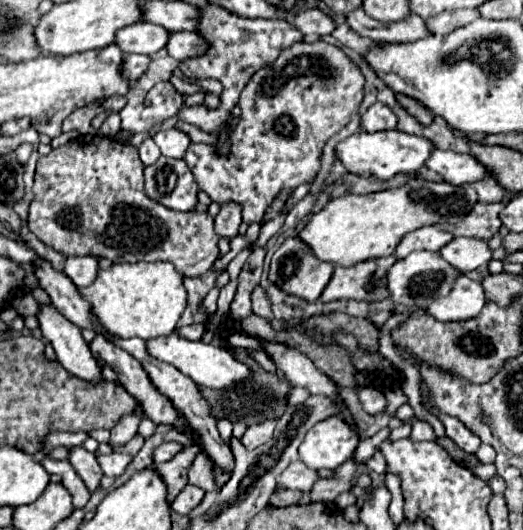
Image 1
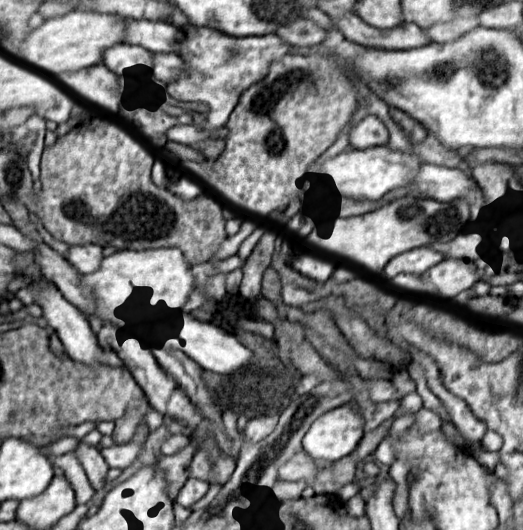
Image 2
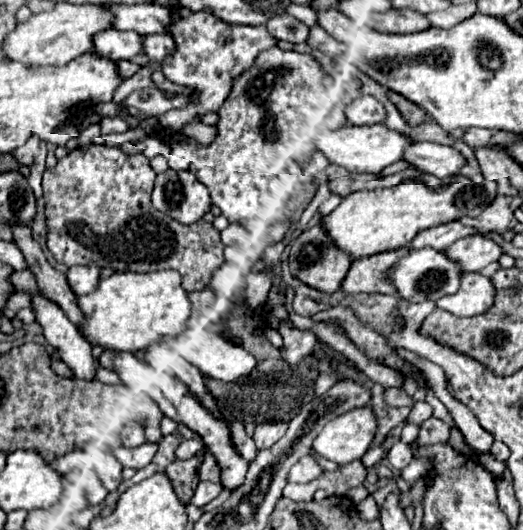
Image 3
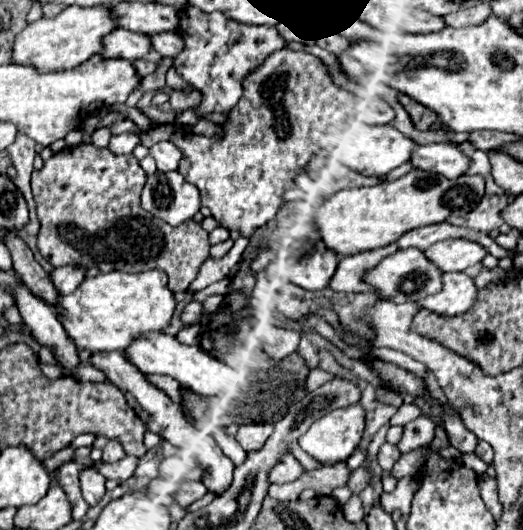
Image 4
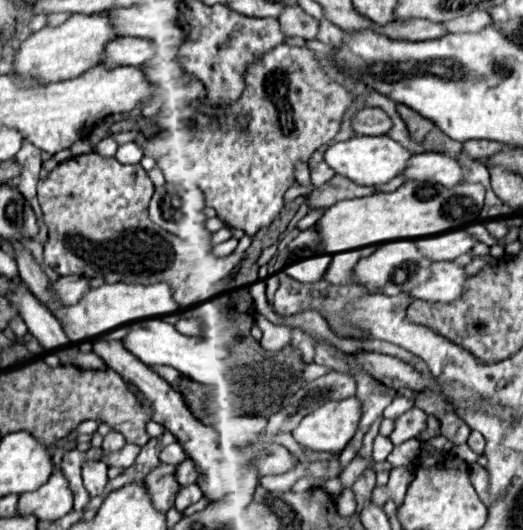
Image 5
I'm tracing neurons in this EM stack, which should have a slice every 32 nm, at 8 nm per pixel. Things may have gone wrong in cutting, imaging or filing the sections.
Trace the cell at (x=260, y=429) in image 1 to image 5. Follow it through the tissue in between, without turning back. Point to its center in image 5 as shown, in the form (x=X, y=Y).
(x=247, y=432)

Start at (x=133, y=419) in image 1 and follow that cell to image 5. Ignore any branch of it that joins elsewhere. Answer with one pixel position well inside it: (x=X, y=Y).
(x=113, y=443)

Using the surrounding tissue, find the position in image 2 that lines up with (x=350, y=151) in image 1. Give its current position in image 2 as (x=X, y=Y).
(x=340, y=170)

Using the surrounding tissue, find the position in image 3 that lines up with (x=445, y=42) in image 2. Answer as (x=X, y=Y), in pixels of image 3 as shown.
(x=441, y=27)

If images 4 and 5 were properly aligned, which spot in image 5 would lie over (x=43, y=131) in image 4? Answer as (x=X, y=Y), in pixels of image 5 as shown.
(x=50, y=140)

